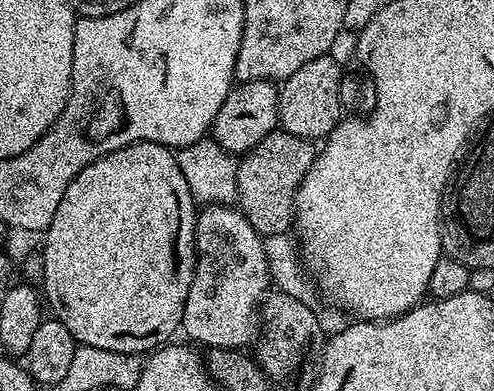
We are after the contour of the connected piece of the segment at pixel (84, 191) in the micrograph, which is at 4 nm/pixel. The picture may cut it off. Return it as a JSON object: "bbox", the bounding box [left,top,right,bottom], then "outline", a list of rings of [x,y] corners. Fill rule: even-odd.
{"bbox":[40,143,196,356],"outline":[[[133,143],[127,147],[116,149],[112,153],[108,153],[104,157],[100,157],[96,161],[92,161],[92,165],[88,165],[84,170],[74,178],[72,185],[68,185],[68,189],[64,189],[64,197],[60,197],[60,205],[56,205],[56,217],[52,217],[52,225],[45,231],[44,239],[46,239],[46,248],[40,251],[42,257],[42,273],[40,276],[44,292],[45,302],[52,310],[53,318],[59,319],[64,325],[68,325],[68,333],[72,333],[75,343],[83,347],[91,347],[92,349],[108,349],[116,353],[124,353],[125,355],[145,356],[147,353],[169,344],[175,338],[174,330],[177,332],[182,326],[182,318],[184,317],[184,301],[188,301],[188,289],[192,285],[192,277],[194,276],[194,220],[196,218],[196,200],[192,197],[192,193],[188,189],[188,181],[184,181],[184,173],[180,173],[180,165],[178,164],[178,156],[169,147],[162,147],[159,143]]]}

